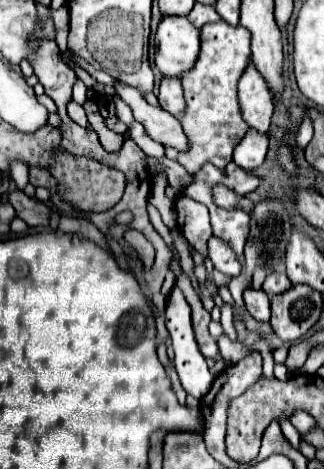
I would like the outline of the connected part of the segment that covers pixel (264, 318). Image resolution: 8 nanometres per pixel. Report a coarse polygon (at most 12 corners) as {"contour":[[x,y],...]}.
{"contour":[[246,288],[244,304],[256,320],[270,320],[270,300],[264,290]]}

